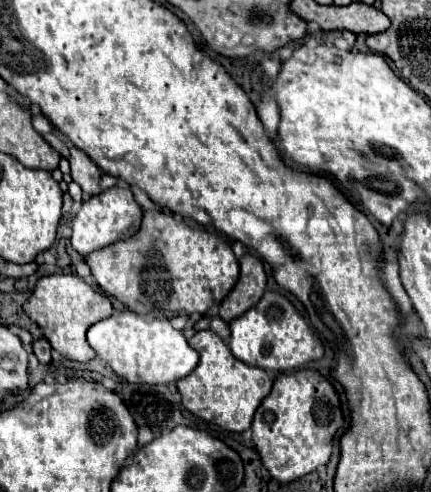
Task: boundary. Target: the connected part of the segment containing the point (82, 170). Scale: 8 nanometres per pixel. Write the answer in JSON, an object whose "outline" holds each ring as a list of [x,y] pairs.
{"outline":[[[71,147],[71,177],[73,181],[83,189],[87,195],[97,195],[99,189],[99,179],[101,179],[101,169],[77,147]]]}

